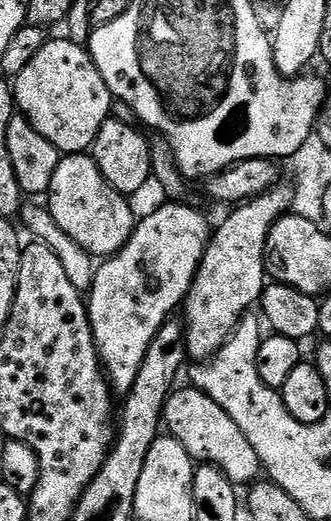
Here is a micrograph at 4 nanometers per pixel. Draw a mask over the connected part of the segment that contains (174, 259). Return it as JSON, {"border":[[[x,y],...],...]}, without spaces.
{"border":[[[165,202],[162,208],[155,209],[150,216],[142,220],[140,217],[127,243],[93,273],[93,286],[87,293],[89,325],[93,331],[97,357],[101,360],[101,367],[105,370],[114,397],[124,398],[131,386],[135,386],[139,366],[143,366],[143,358],[147,358],[147,346],[151,346],[151,338],[159,334],[161,327],[176,313],[173,311],[176,308],[178,311],[184,305],[185,295],[193,285],[205,247],[209,244],[211,223],[208,218],[197,208],[185,207],[189,206]]]}

